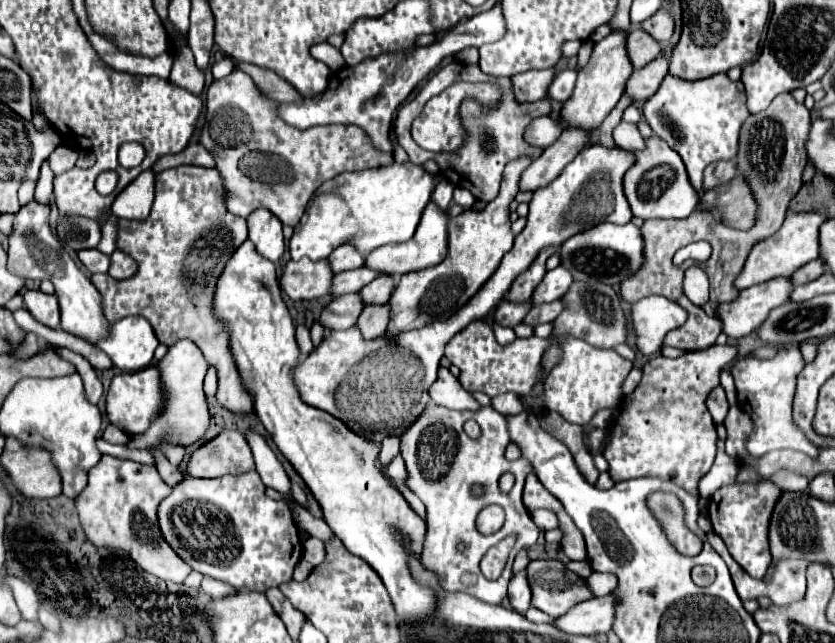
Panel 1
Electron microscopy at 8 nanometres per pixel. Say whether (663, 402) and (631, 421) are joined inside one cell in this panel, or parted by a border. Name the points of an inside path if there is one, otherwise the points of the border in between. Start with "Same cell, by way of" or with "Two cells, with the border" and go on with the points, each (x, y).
Same cell, by way of (648, 414)

